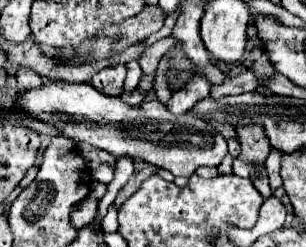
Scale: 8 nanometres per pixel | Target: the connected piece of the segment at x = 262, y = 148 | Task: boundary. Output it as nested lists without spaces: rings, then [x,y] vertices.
[[[248,124],[244,128],[236,130],[238,142],[240,142],[240,160],[244,162],[256,162],[260,164],[260,170],[264,170],[264,160],[270,152],[268,138],[264,138],[264,128],[260,124]]]

